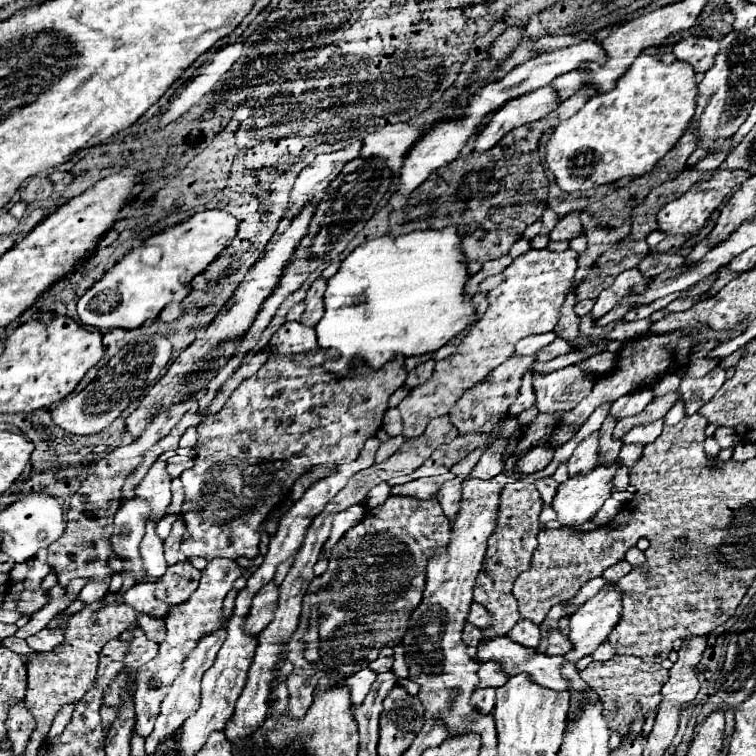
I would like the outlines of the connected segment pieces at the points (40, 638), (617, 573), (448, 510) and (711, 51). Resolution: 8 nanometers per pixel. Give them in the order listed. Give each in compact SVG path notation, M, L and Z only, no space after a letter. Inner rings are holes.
M61 611L57 613L59 617L63 617L63 623L59 629L43 629L37 635L29 637L27 643L35 649L35 651L53 651L55 647L59 647L65 641L65 629L67 629L67 613Z
M623 560L608 569L606 569L602 577L611 584L616 583L621 577L627 575L632 570L631 564Z
M457 477L455 479L451 479L451 481L447 481L445 485L441 485L441 489L439 489L439 493L437 493L437 501L441 501L441 507L443 507L443 513L453 521L453 515L457 515L459 511L459 497L461 497L461 487L463 487L463 481L465 479L461 479L459 477L459 481L457 481Z
M687 37L673 47L677 61L689 63L697 73L705 73L719 53L719 41L709 37Z

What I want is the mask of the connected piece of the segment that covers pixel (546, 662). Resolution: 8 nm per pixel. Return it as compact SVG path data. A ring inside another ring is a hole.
M495 637L491 641L481 641L477 647L477 661L479 663L487 663L487 661L495 661L501 663L503 669L509 675L517 675L517 673L531 673L531 677L535 681L539 681L539 685L549 685L551 689L571 689L571 691L581 691L583 685L587 685L581 677L579 671L575 669L575 665L571 661L565 661L563 657L549 657L549 655L539 655L533 653L533 649L527 649L523 645L513 643L509 637ZM565 663L565 669L563 669Z

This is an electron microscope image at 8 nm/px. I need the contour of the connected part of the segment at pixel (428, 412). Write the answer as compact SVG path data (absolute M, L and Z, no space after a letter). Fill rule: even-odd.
M529 249L521 257L513 259L505 268L507 281L489 291L489 307L477 325L461 339L455 353L443 361L437 361L431 379L415 389L401 401L399 411L403 417L403 437L417 439L423 435L427 423L433 417L447 415L451 407L463 397L467 389L481 383L495 367L513 355L515 343L523 337L553 331L559 321L559 309L571 289L577 271L579 253L573 249L553 252L549 249Z

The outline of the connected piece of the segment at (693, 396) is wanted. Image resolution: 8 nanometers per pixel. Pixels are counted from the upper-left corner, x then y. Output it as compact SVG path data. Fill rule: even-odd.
M685 367L677 371L677 375L681 377L681 387L679 391L683 391L683 401L687 407L687 415L697 413L697 409L701 405L705 405L725 383L725 371L721 367L715 367L711 373L707 373L705 377L687 377L685 375Z

